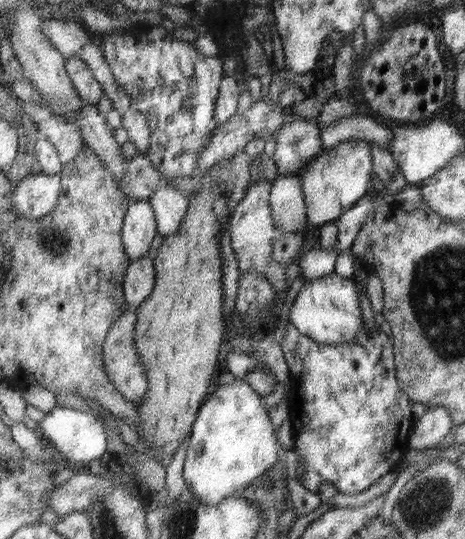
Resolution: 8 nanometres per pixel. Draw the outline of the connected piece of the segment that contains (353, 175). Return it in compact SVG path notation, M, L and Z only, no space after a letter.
M353 139L341 142L337 147L324 151L319 158L313 158L313 162L307 164L304 172L299 174L301 181L303 181L303 191L305 191L308 222L319 226L335 222L369 192L371 178L373 179L374 175L372 144L367 141Z

